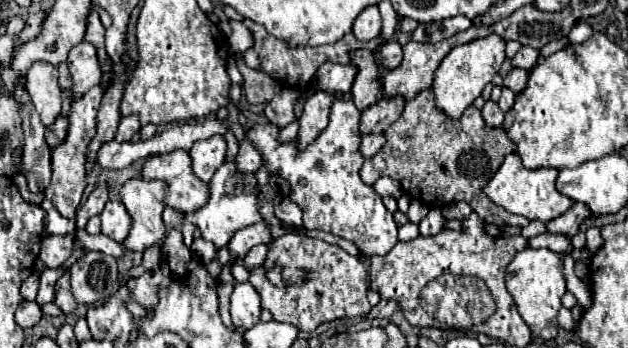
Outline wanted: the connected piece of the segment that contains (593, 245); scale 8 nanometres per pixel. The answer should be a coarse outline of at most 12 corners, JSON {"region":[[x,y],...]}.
{"region":[[601,227],[587,229],[587,249],[597,253],[603,247]]}

